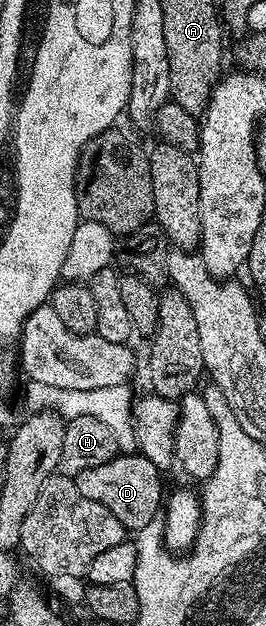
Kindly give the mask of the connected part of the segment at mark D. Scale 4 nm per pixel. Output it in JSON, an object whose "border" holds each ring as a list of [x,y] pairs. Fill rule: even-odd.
{"border":[[[119,453],[104,464],[80,471],[74,480],[77,489],[81,489],[89,501],[105,505],[105,509],[109,509],[109,513],[121,521],[124,529],[138,529],[160,514],[165,499],[162,477],[160,469],[147,456],[140,453]]]}

